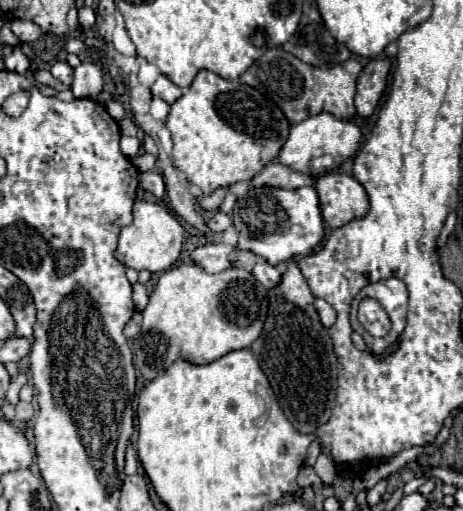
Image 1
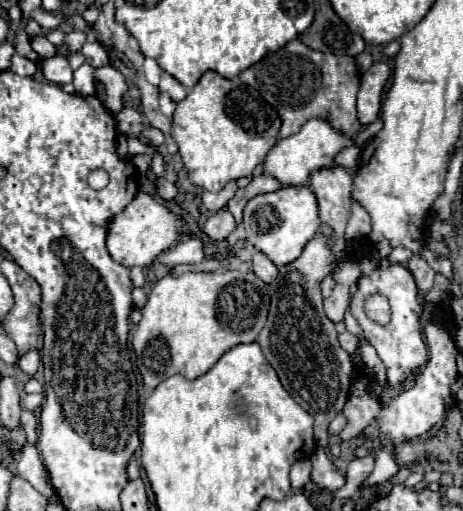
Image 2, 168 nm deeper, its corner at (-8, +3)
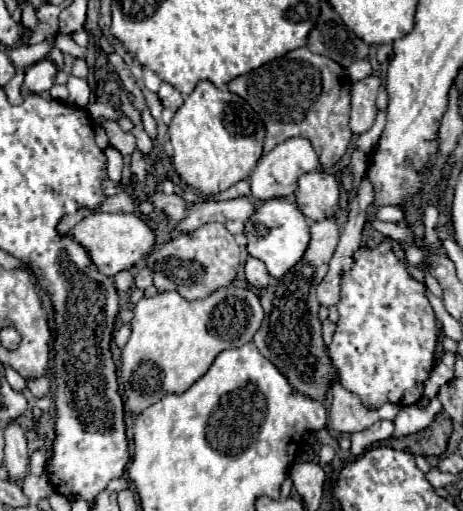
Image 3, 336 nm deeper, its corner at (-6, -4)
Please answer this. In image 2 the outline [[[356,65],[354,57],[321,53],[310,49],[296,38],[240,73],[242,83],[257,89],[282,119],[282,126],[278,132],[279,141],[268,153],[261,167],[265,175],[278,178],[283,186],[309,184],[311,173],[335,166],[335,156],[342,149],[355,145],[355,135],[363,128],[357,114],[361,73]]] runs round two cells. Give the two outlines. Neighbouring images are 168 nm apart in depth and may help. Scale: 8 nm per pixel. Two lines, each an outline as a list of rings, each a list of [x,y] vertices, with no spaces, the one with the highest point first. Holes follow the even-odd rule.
[[[296,38],[240,73],[239,78],[242,83],[257,89],[278,112],[282,119],[279,138],[298,133],[308,119],[321,118],[354,139],[363,128],[357,114],[361,73],[356,65],[354,57],[321,53]]]
[[[311,118],[304,123],[298,133],[290,135],[290,137],[279,138],[278,143],[268,153],[261,171],[265,175],[278,178],[283,186],[309,184],[311,173],[335,166],[335,156],[342,149],[352,145],[355,145],[354,139],[333,127],[326,119]]]

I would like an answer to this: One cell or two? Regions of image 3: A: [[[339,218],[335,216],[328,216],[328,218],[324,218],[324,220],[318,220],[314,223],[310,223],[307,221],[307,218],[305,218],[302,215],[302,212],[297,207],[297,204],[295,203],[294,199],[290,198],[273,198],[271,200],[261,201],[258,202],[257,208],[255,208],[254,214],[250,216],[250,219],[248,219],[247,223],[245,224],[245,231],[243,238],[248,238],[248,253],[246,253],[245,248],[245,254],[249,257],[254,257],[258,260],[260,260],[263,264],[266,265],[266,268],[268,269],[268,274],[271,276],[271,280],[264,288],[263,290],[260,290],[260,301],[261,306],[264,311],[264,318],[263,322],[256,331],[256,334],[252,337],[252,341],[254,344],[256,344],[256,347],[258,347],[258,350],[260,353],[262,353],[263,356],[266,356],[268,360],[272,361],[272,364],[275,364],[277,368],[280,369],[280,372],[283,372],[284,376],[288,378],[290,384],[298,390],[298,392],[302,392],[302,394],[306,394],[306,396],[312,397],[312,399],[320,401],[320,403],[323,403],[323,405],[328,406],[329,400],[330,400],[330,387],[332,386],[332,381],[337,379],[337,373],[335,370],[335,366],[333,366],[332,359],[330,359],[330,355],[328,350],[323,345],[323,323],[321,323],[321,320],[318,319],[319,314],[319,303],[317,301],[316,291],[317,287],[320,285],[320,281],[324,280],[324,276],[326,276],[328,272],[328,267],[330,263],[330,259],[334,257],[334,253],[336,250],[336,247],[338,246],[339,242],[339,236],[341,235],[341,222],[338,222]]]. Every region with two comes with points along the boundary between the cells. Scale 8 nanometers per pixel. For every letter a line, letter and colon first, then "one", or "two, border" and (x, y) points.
A: two, border (310, 223), (308, 225), (309, 240), (300, 259), (279, 277), (271, 278)

